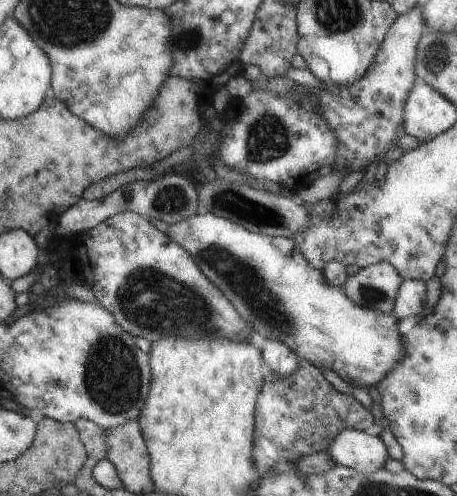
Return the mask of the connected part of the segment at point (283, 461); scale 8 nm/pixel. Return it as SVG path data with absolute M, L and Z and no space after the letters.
M299 360L299 368L286 377L277 376L273 371L267 372L256 400L254 414L254 437L252 457L254 467L260 477L266 477L269 472L275 475L290 472L297 461L305 455L326 451L333 439L345 429L367 431L374 423L371 411L353 397L336 390L325 377L322 370L311 361Z

